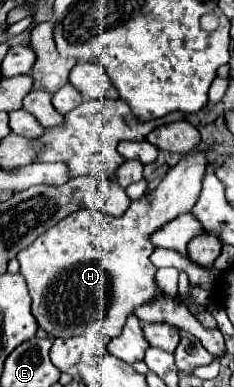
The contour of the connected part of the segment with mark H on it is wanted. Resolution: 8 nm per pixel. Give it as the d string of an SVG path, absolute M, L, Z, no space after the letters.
M200 152L190 154L182 158L174 168L170 168L164 180L152 192L146 192L142 198L134 200L124 216L114 218L98 210L84 208L66 216L62 222L58 222L46 234L42 234L42 238L38 238L34 244L22 250L18 254L20 272L26 278L26 284L30 286L32 314L38 326L46 330L52 338L72 338L84 334L100 334L116 338L118 334L122 334L126 318L134 314L134 308L148 304L158 294L158 286L154 280L156 266L150 262L150 254L154 252L156 246L150 242L150 236L176 216L186 214L194 208L202 188L204 174L206 174L204 154Z

